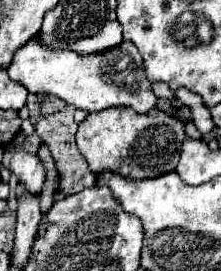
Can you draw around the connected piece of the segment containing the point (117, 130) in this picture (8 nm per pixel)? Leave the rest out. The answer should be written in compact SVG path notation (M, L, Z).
M105 109L89 113L77 131L77 147L85 155L89 169L95 175L111 171L125 179L153 179L171 173L179 161L183 139L183 123L159 109L151 109L143 115L133 109Z

